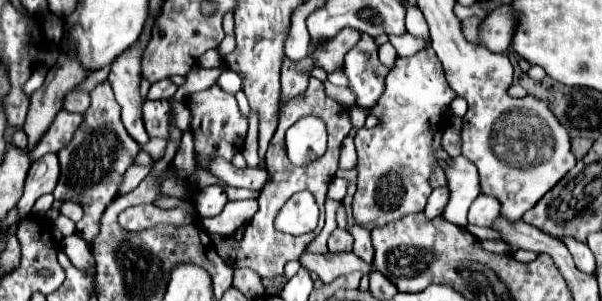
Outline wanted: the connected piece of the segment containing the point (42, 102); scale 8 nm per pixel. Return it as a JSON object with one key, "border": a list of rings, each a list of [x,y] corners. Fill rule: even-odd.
{"border":[[[60,53],[58,63],[52,67],[52,71],[48,71],[44,85],[30,95],[30,109],[22,127],[28,135],[26,155],[36,147],[36,143],[52,125],[54,117],[62,109],[66,93],[70,93],[86,77],[88,73],[76,59],[68,59],[66,53]]]}

